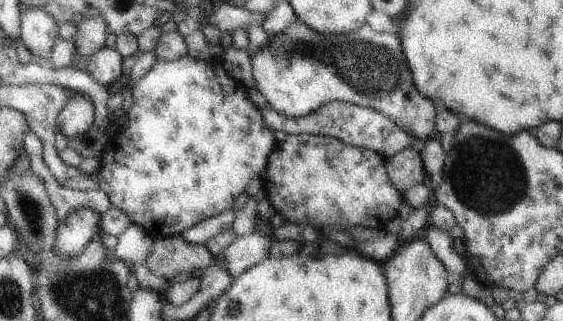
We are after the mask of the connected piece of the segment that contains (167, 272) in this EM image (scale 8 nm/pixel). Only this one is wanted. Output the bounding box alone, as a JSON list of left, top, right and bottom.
[143,236,214,278]

